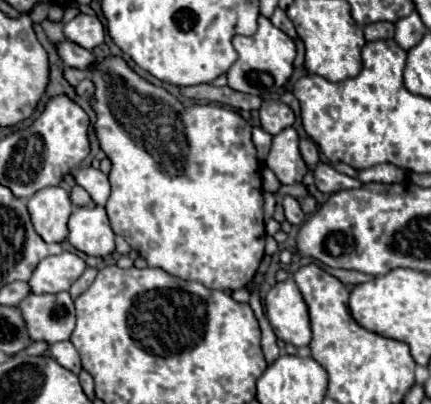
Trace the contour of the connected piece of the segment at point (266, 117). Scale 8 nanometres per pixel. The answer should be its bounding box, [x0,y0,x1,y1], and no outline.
[259,100,295,136]

